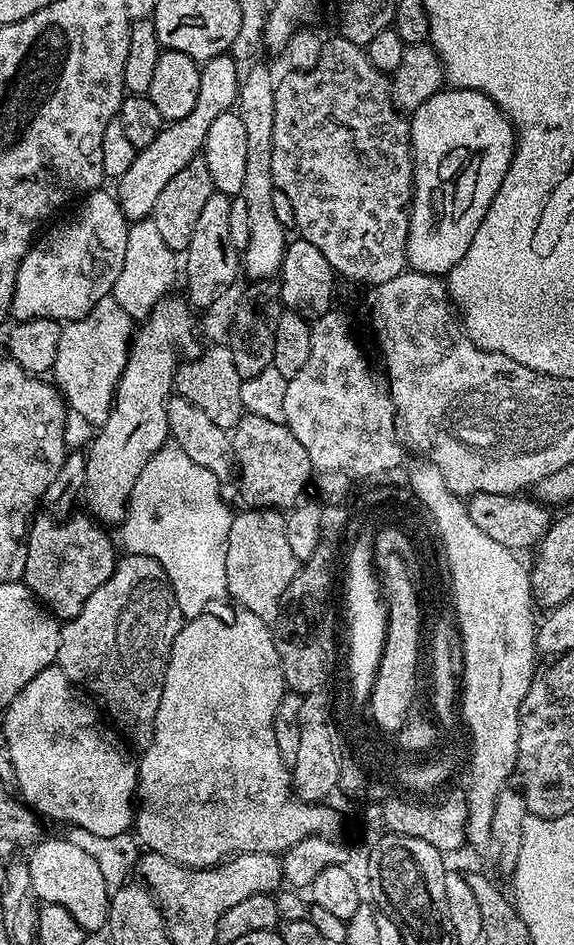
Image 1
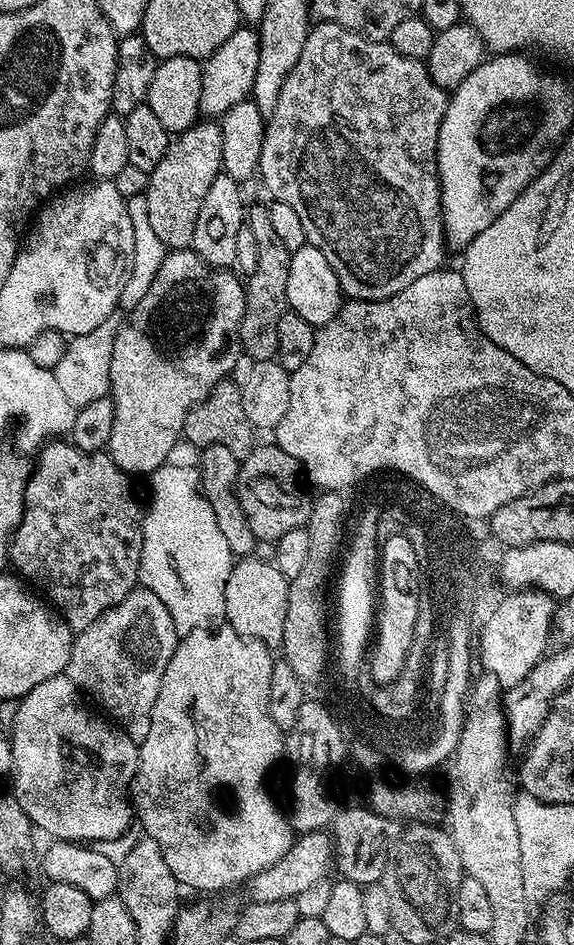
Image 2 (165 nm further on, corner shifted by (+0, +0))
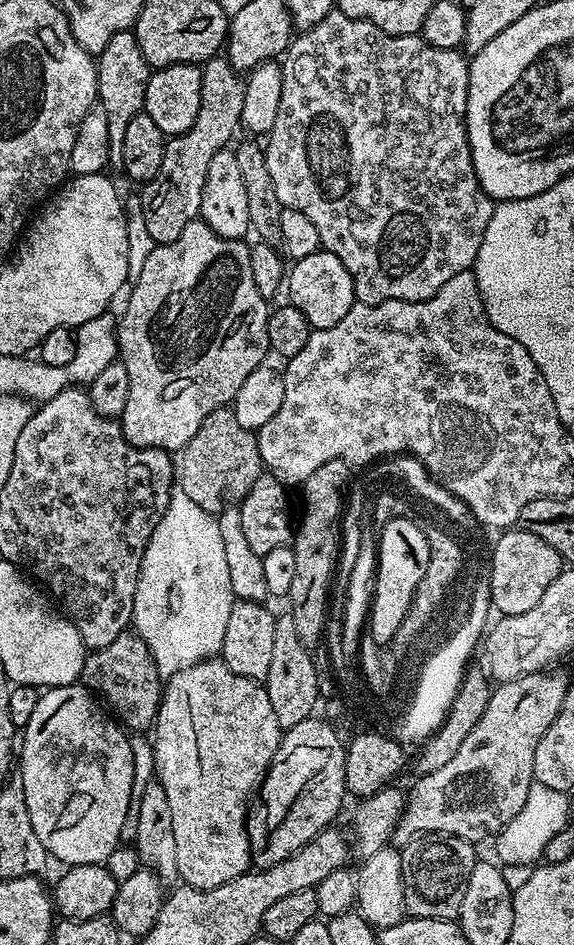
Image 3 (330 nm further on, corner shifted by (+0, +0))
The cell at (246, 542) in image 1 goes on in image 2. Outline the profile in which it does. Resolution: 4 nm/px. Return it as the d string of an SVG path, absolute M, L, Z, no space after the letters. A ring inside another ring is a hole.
M253 554L237 559L232 565L232 573L226 582L223 619L238 634L265 644L269 650L282 645L282 630L286 622L286 602L290 581L276 568L275 563L259 560Z

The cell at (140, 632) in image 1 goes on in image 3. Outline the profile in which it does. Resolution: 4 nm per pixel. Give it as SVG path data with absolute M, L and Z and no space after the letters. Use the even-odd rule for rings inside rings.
M135 631L123 632L105 648L89 651L84 657L80 680L89 692L99 697L111 709L115 719L125 729L135 733L134 731L140 732L143 728L148 730L155 725L156 712L160 709L162 677L146 642L142 642L142 638Z

